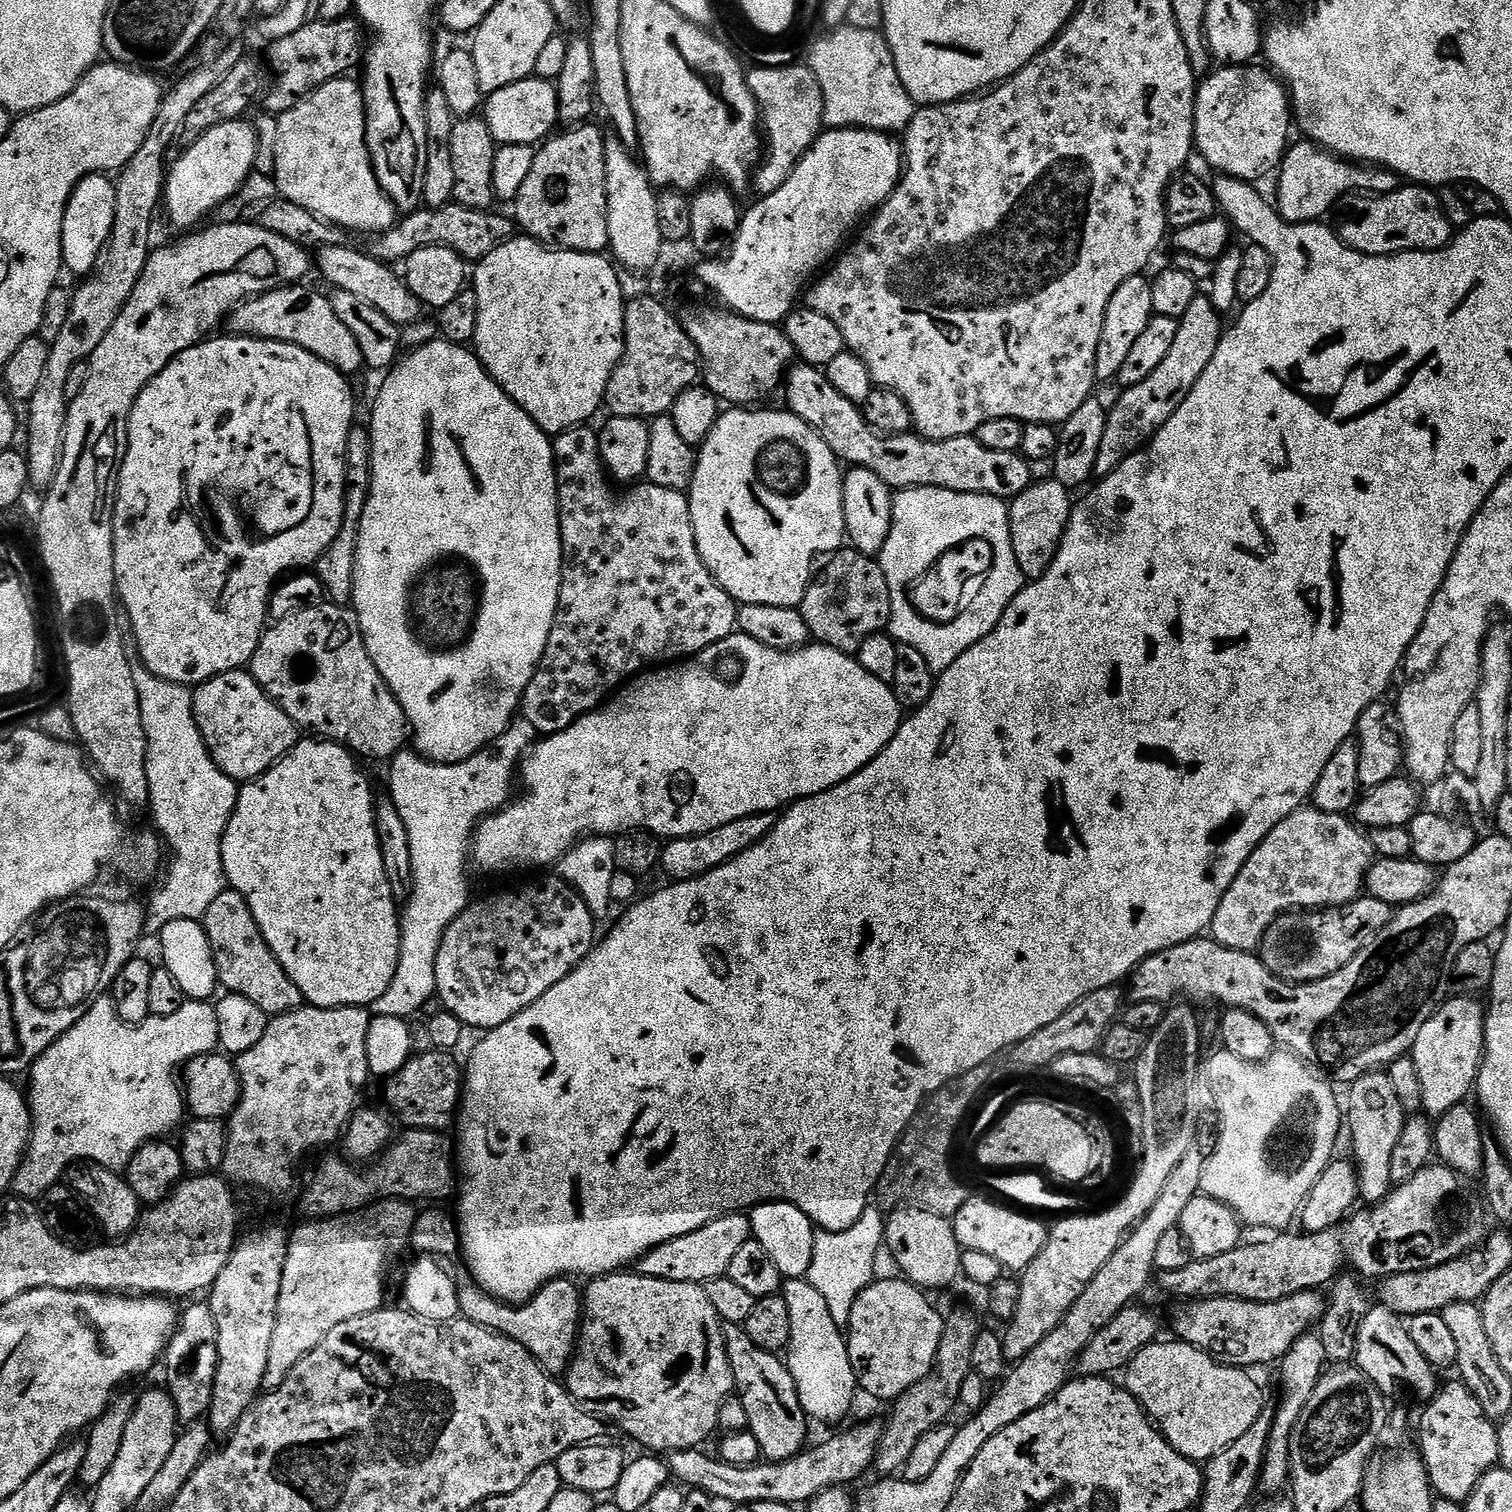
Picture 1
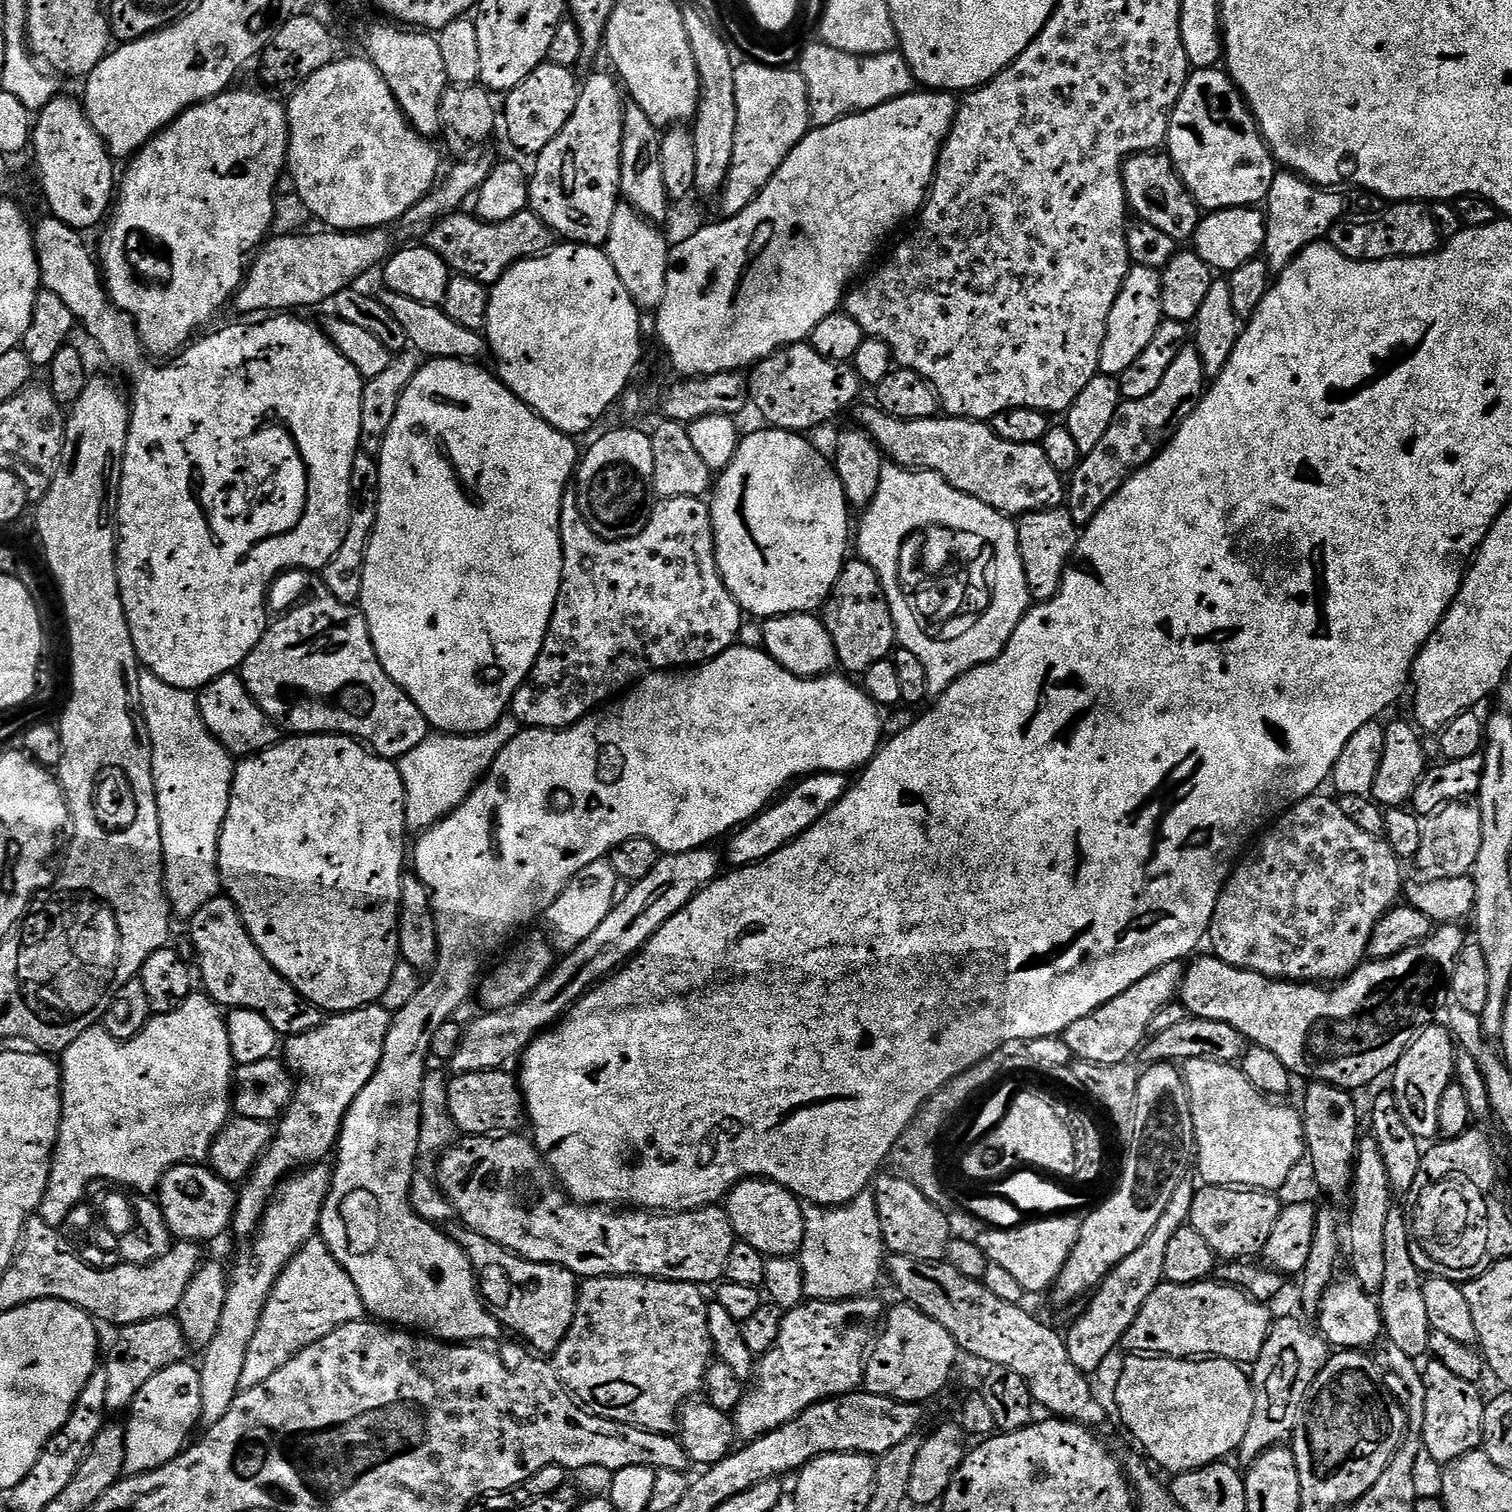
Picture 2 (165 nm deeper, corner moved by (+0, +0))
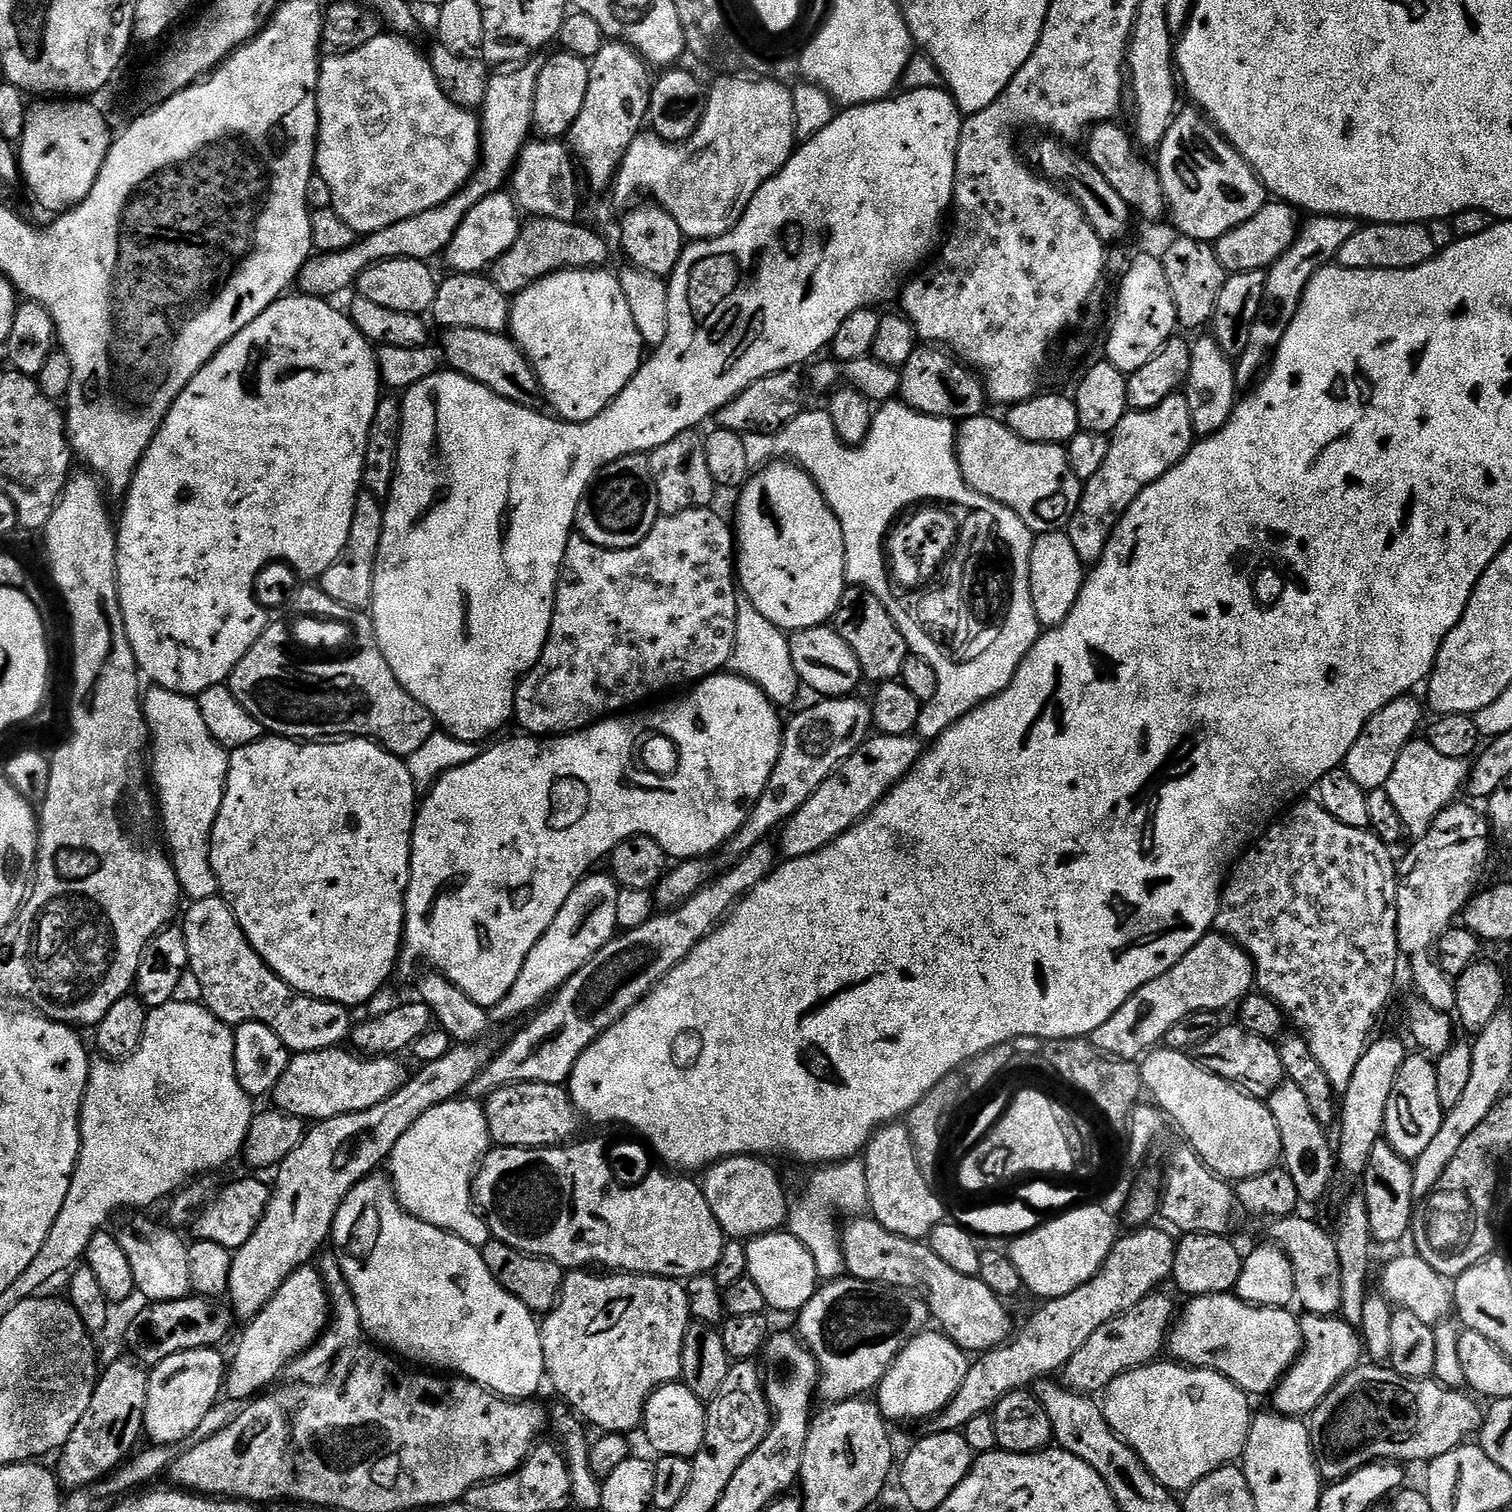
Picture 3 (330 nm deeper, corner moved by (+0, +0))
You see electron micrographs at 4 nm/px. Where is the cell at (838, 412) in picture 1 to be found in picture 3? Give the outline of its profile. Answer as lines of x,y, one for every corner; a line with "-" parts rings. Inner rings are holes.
981,414
969,420
959,421
956,430
956,457
962,470
962,478
978,494
1014,510
1022,522
1033,532
1058,532
1067,529
1074,510
1078,510
1082,482
1070,470
1068,453
1059,444
1026,442
1013,434
1007,423
991,420
988,414

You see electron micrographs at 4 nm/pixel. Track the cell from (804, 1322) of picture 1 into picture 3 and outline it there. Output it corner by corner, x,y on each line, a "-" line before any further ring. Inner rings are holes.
787,1230
753,1236
751,1240
744,1244
744,1257
748,1267
747,1279
752,1280
754,1286
758,1286
758,1290
762,1290
765,1305
769,1309
773,1308
776,1312
800,1313
806,1306
806,1302
810,1302
810,1298
814,1298
816,1289
821,1283
821,1278
814,1266
814,1258
810,1254
810,1250
806,1250
806,1246
802,1246
802,1242
798,1242
798,1238
794,1238
791,1232

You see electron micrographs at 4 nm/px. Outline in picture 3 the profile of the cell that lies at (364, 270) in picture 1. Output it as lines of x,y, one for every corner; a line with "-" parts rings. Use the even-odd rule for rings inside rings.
449,328
443,333
442,351
447,367
453,372
461,372
474,382
492,388
494,394
514,402
518,406
539,409
542,404
540,383
532,364
511,335
486,330
466,330

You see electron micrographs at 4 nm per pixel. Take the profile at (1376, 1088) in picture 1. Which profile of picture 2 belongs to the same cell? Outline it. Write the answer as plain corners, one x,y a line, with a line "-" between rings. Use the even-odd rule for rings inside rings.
1364,1138
1360,1141
1360,1150
1356,1153
1356,1177
1352,1180
1350,1205
1352,1217
1346,1220
1346,1256
1352,1259
1351,1275
1369,1294
1379,1293
1382,1277
1386,1271
1386,1257
1383,1251
1383,1236
1386,1226
1386,1214
1394,1206
1394,1193
1386,1174
1386,1162
1382,1162
1382,1154
1376,1141

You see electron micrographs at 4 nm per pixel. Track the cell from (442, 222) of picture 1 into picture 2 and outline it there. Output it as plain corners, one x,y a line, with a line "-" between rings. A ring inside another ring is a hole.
461,210
437,220
426,233
426,247
434,250
438,258
448,263
449,269
457,276
474,278
474,282
491,286
518,262
531,256
543,256
554,244
554,233
530,210
506,218
506,222
486,222
475,214

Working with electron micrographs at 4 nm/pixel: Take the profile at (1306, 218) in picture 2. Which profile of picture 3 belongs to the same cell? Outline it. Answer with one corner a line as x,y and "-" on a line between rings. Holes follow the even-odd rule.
1312,216
1305,219
1302,227
1296,233
1296,240
1267,269
1268,281
1264,287
1264,302
1262,315
1257,323
1252,326
1248,349
1235,361
1236,383
1244,386
1253,383
1252,375
1269,363
1270,353
1282,342
1290,322
1300,305
1300,299
1304,293
1304,287
1314,278
1318,269
1331,265
1336,258
1336,251
1357,230
1357,221
1347,216
-
1261,367
1261,368
1260,368
-
1260,368
1260,369
1259,369
-
1252,380
1252,381
1251,381

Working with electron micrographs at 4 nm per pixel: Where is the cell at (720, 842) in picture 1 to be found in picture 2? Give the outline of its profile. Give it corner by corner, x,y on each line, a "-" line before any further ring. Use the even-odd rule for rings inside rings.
813,772
811,776
797,779
779,799
727,837
728,849
723,849
723,859
727,863
729,860
732,863
729,865
737,869
762,862
770,858
770,854
778,854
782,846
806,834
806,830
810,830
810,826
814,826
822,814
830,811
848,793
849,787
849,777
842,772

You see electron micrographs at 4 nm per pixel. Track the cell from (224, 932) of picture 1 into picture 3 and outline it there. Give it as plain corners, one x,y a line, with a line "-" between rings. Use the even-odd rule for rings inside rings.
214,895
189,903
187,906
188,913
184,916
182,927
186,938
190,976
191,979
192,976
196,979
196,984
200,987
199,999
204,1007
209,1008
223,1024
235,1026
251,1020
262,1022
270,1026
270,1030
274,1030
278,1038
282,1038
282,1042
292,1054
339,1048
349,1039
354,1027
354,1019
352,1020
351,1014
348,1013
351,1011
345,1005
295,992
286,981
278,978
278,974
274,974
268,963
250,946
242,926
236,921
230,906
223,898

